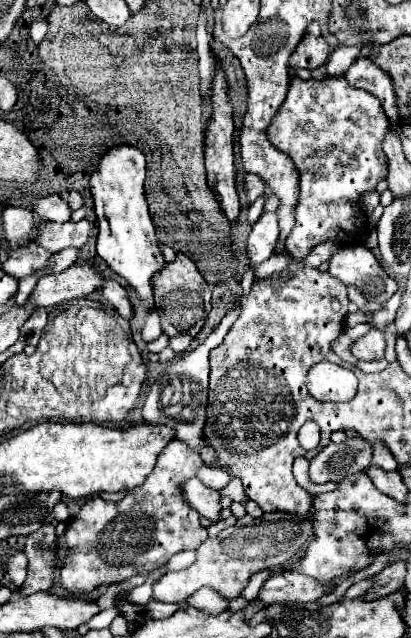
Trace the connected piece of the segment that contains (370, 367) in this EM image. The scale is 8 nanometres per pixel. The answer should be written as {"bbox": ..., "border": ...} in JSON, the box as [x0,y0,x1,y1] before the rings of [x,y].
{"bbox":[357,358,389,374],"border":[[[385,358],[373,361],[358,361],[357,363],[357,367],[366,374],[380,372],[387,368],[387,365],[389,365],[389,363]]]}

